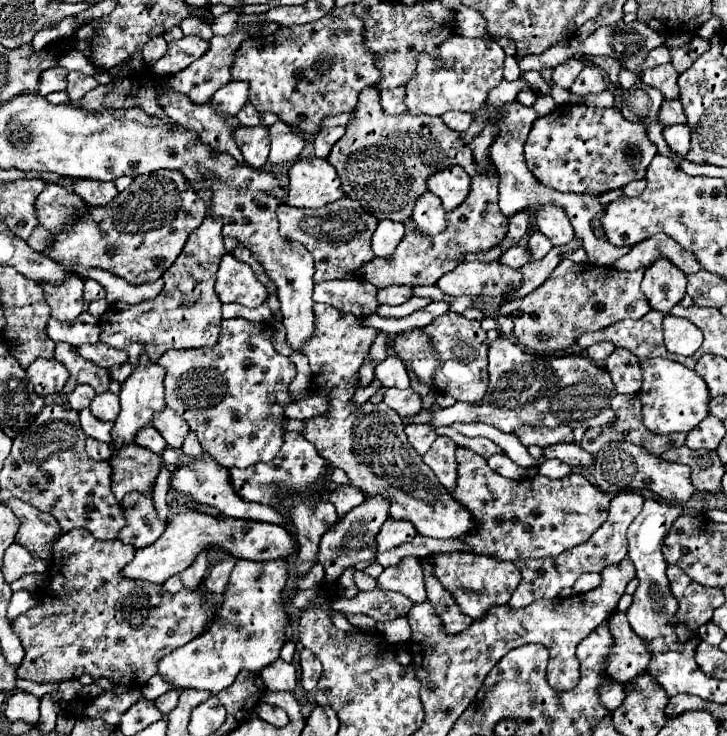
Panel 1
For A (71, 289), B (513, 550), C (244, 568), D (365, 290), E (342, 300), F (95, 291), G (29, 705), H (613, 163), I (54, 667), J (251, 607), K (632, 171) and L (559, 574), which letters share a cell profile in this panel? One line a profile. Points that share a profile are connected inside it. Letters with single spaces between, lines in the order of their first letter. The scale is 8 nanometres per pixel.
A
B
C J
D E
F
G
H K
I
L

